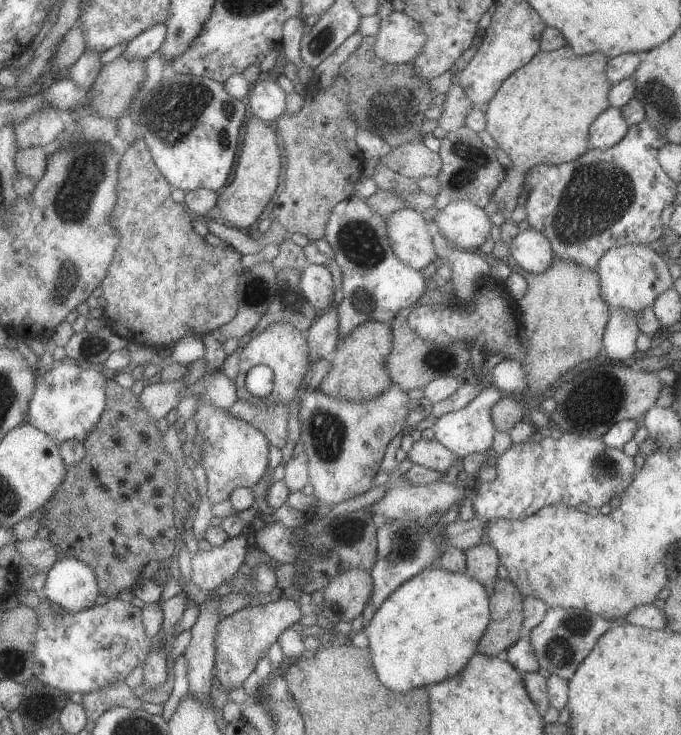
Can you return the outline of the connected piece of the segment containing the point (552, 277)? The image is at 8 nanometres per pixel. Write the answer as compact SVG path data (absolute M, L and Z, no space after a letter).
M553 258L545 272L538 275L526 272L523 276L527 290L525 296L515 302L515 308L524 330L524 357L520 365L525 373L525 386L520 393L504 394L491 407L490 417L496 431L511 430L517 422L525 418L529 412L527 408L535 403L534 399L543 394L547 388L551 388L551 384L558 380L561 374L579 364L581 360L593 360L599 352L602 352L601 338L609 318L609 307L602 301L596 271L581 268L567 259Z

